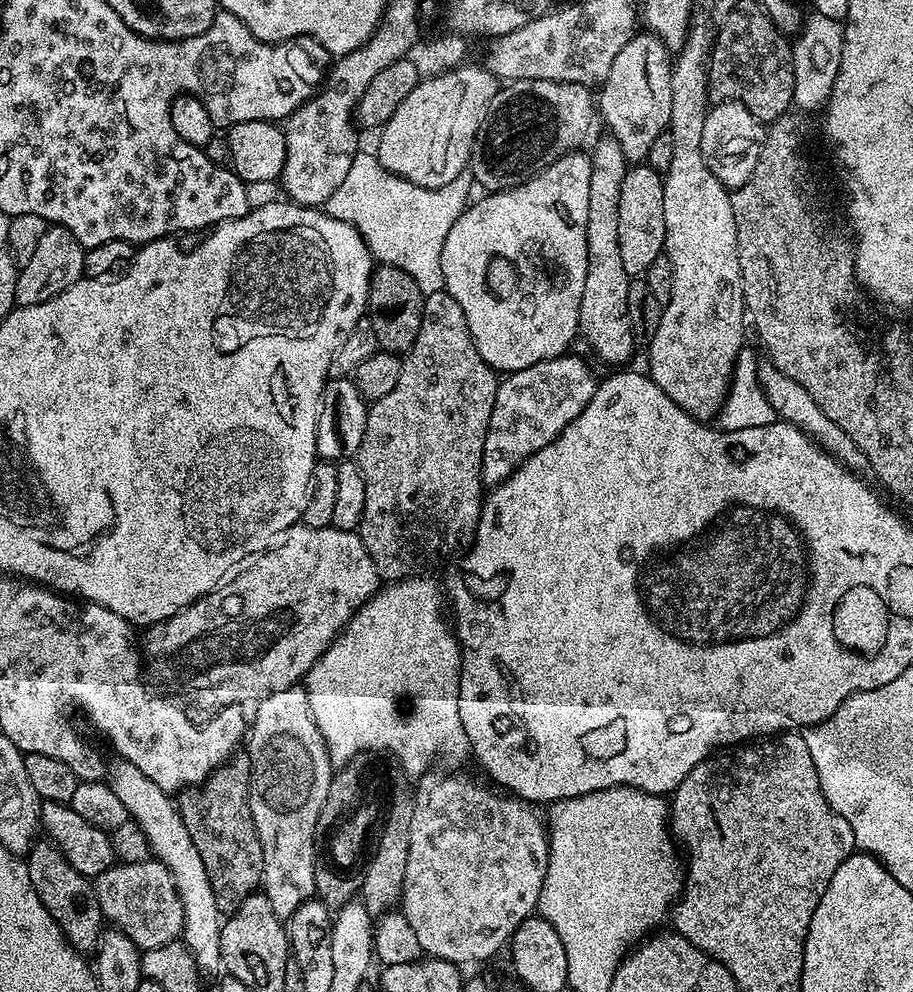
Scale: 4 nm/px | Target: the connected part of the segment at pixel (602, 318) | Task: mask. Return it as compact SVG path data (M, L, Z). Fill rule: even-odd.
M604 134L590 148L592 169L590 170L590 211L586 213L586 287L582 289L580 307L580 331L592 352L600 360L612 366L624 366L638 348L632 337L630 318L626 310L626 294L630 277L622 266L622 254L618 250L618 194L622 194L622 178L626 178L630 161L622 154L618 142Z

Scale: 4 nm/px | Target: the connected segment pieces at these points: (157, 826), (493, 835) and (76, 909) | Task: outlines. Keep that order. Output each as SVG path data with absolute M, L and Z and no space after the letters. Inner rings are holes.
M117 759L116 765L110 768L110 783L114 794L118 794L122 806L126 806L130 819L142 826L142 834L146 834L146 842L150 842L153 857L160 860L170 870L176 883L176 889L184 911L184 930L182 939L190 954L196 959L201 973L219 973L220 963L220 925L222 913L218 910L218 902L214 898L214 890L210 886L210 878L206 874L206 866L202 866L202 854L198 854L198 846L194 846L194 838L190 838L190 830L186 830L186 822L182 822L180 809L169 793L163 792L138 766Z
M436 771L425 772L419 777L414 788L416 805L414 814L410 818L410 855L406 857L402 911L406 922L410 922L410 930L414 930L414 938L418 938L421 953L437 960L450 960L457 966L464 966L467 960L490 959L503 944L505 947L511 941L516 927L527 916L537 911L542 894L542 882L546 878L546 866L548 865L548 830L541 813L539 816L536 813L539 811L533 805L511 794L505 794L487 783L479 784L478 781L471 780L468 776L443 776L442 773Z
M47 838L37 839L26 854L26 863L30 882L34 882L34 890L42 906L50 910L50 918L58 922L70 946L75 952L81 954L95 953L100 944L101 933L106 928L106 921L98 906L93 881L80 874L78 870L74 870L74 867L67 861L66 855L62 854L60 847Z

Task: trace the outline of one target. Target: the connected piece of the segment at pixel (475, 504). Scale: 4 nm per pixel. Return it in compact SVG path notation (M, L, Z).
M446 291L425 295L422 306L422 326L418 326L418 338L414 338L414 346L403 357L403 362L402 374L394 390L390 390L386 398L371 401L366 418L366 434L362 434L362 446L358 457L362 478L366 482L366 510L362 514L358 535L374 562L376 573L384 582L407 580L423 573L425 571L423 568L430 567L439 556L448 556L456 551L459 553L465 546L471 545L472 537L476 534L476 523L480 517L482 503L482 491L480 492L482 450L486 446L486 430L490 426L490 410L494 410L498 383L496 369L485 362L482 354L478 354L478 346L474 346L474 338L470 334L470 326L466 326L466 314L462 314L462 306L458 306L458 302L454 302L454 298Z

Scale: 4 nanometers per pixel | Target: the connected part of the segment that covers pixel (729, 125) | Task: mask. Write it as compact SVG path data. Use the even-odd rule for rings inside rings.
M733 100L712 104L706 114L706 126L702 126L702 158L706 158L710 174L714 174L714 178L729 190L742 187L750 174L754 174L754 166L758 166L765 131L766 125L754 118L746 106Z

